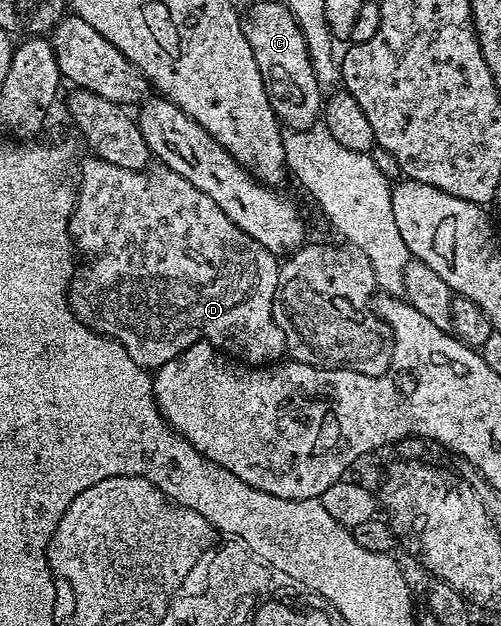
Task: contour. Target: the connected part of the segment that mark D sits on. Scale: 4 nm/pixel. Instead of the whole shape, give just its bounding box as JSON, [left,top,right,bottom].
[68,156,285,368]

